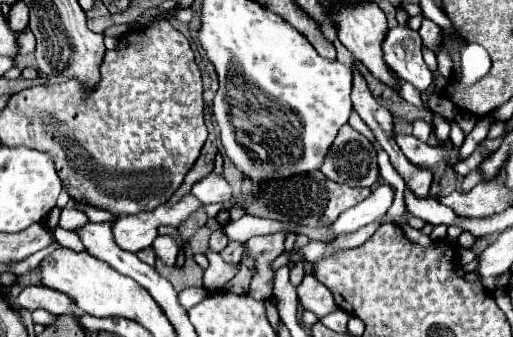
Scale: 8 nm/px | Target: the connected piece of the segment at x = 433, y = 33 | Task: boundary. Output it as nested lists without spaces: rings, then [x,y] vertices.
[[[422,19],[422,27],[418,29],[422,41],[424,41],[424,47],[430,49],[430,51],[438,51],[442,47],[442,29],[430,21],[430,19]]]

